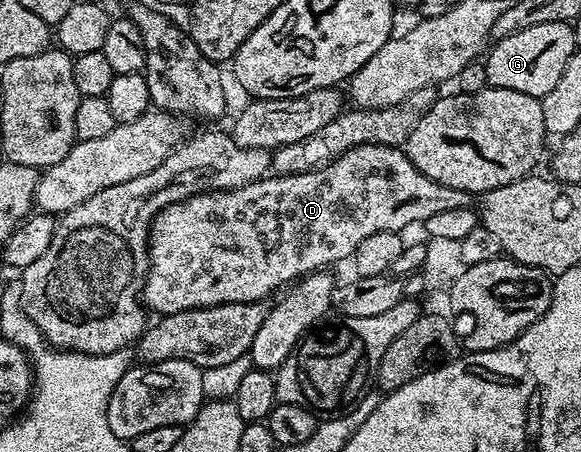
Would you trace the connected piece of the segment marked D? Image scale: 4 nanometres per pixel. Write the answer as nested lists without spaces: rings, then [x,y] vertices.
[[[374,143],[352,147],[347,153],[343,153],[335,161],[331,161],[325,167],[320,167],[317,171],[308,171],[298,175],[273,173],[266,178],[256,179],[253,183],[236,187],[234,191],[206,191],[200,195],[192,195],[189,199],[183,199],[179,203],[165,207],[153,219],[148,241],[151,270],[145,281],[143,303],[146,308],[152,309],[154,307],[158,316],[179,313],[196,307],[214,307],[220,303],[260,303],[268,300],[267,297],[272,291],[278,290],[277,292],[280,292],[294,281],[309,275],[310,272],[332,268],[332,263],[337,263],[340,259],[348,260],[359,249],[359,245],[363,245],[363,241],[367,241],[367,237],[371,237],[371,233],[387,233],[388,231],[401,233],[404,232],[404,227],[409,227],[412,223],[424,225],[427,217],[435,217],[435,213],[443,213],[447,209],[468,207],[470,203],[471,195],[469,193],[448,188],[447,185],[441,185],[421,173],[401,147],[387,147]]]

